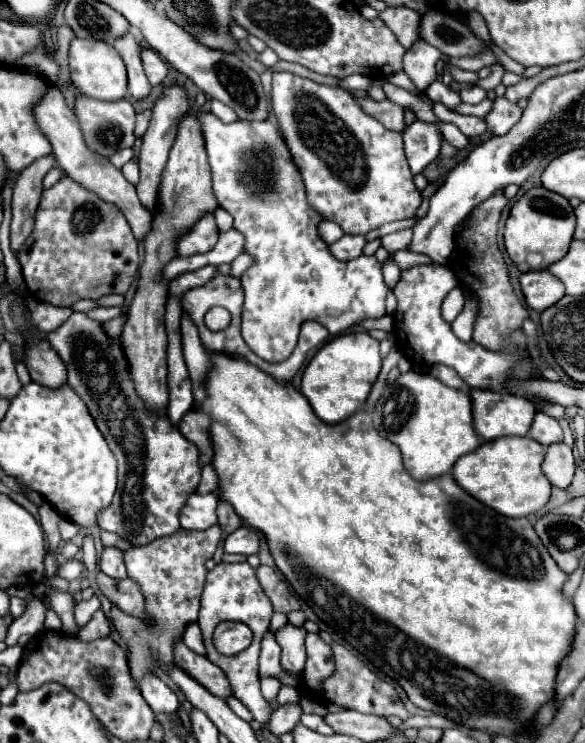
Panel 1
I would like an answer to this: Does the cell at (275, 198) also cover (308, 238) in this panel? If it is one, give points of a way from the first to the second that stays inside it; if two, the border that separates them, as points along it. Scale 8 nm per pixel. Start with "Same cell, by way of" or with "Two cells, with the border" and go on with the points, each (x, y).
Same cell, by way of (296, 241)

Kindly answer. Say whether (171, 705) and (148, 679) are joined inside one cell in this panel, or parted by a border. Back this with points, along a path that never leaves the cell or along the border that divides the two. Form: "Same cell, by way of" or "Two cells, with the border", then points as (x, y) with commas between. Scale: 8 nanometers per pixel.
Same cell, by way of (149, 696)

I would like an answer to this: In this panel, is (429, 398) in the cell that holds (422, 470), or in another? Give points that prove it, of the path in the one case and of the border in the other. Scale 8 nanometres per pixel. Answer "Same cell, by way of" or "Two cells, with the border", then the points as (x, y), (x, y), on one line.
Same cell, by way of (416, 447)

